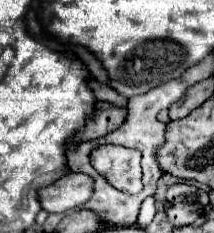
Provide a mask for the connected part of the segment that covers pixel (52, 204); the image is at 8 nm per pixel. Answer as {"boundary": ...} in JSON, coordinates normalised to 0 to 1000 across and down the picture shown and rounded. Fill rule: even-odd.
{"boundary":[[[322,742],[257,785],[192,803],[173,854],[220,914],[304,914],[379,888],[425,845],[425,760],[388,742]]]}

